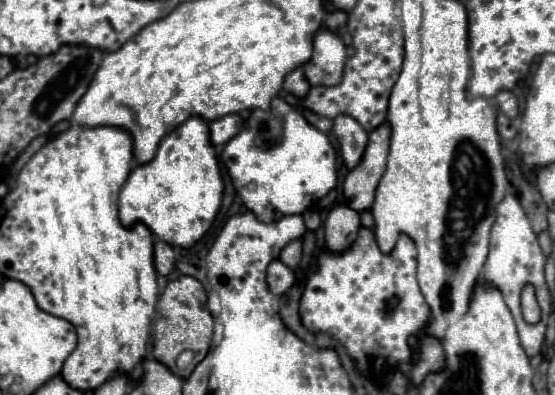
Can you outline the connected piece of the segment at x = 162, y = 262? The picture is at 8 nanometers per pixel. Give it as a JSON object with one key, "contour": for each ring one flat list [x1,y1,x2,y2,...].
{"contour":[[156,240,154,244,154,266,160,276,168,276,174,270,174,250,170,244]]}

